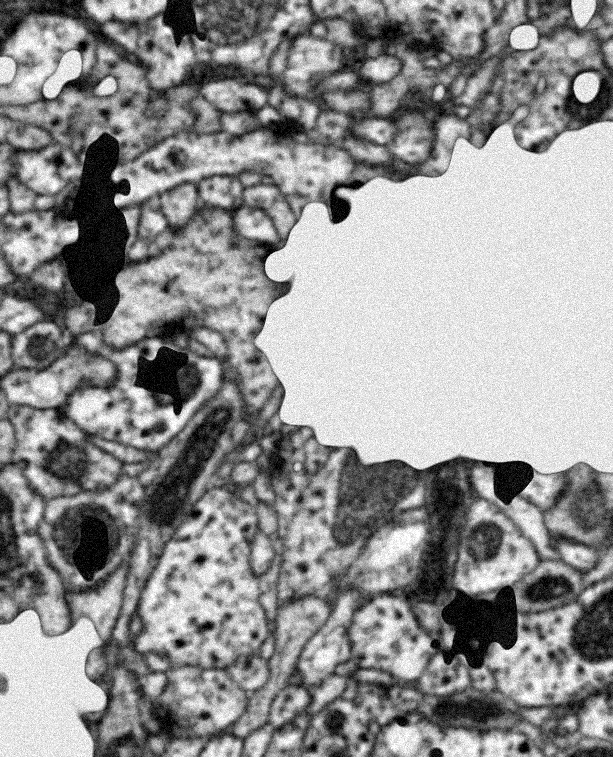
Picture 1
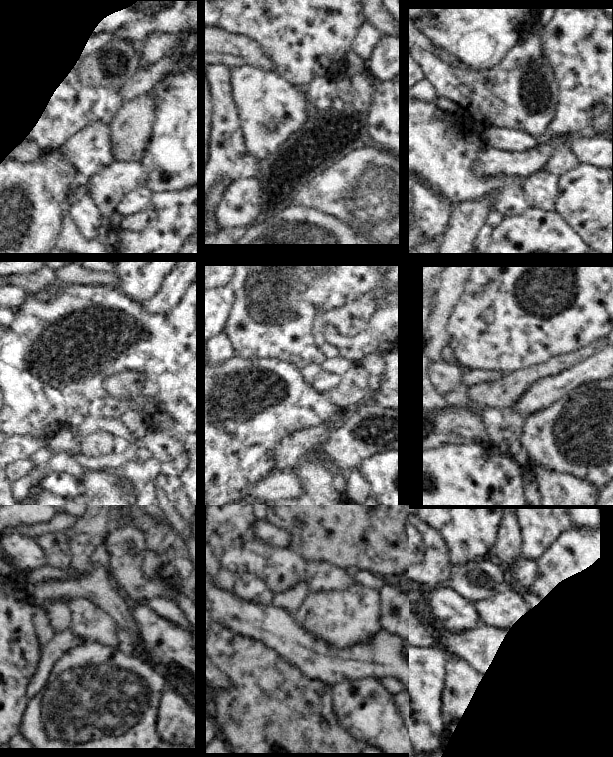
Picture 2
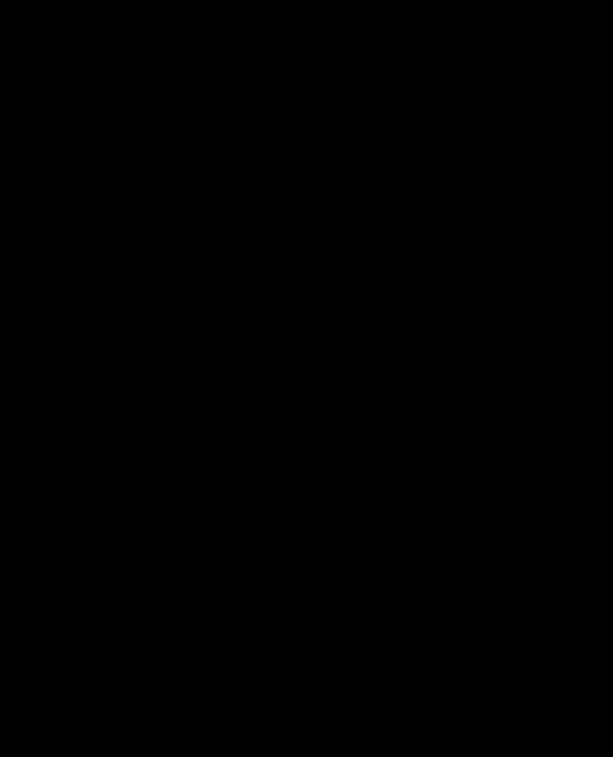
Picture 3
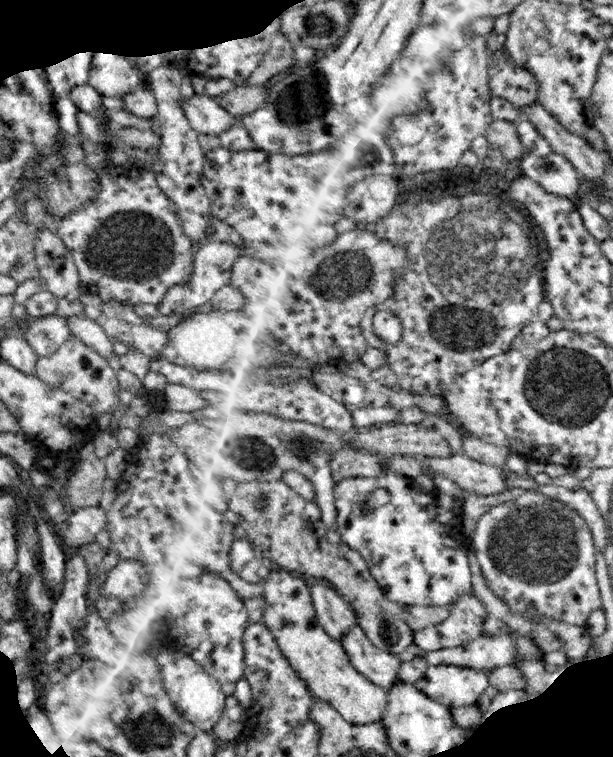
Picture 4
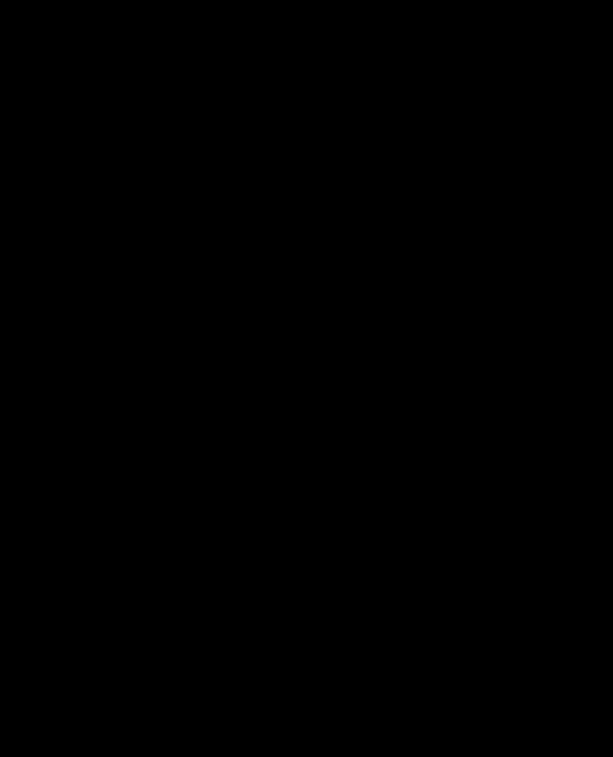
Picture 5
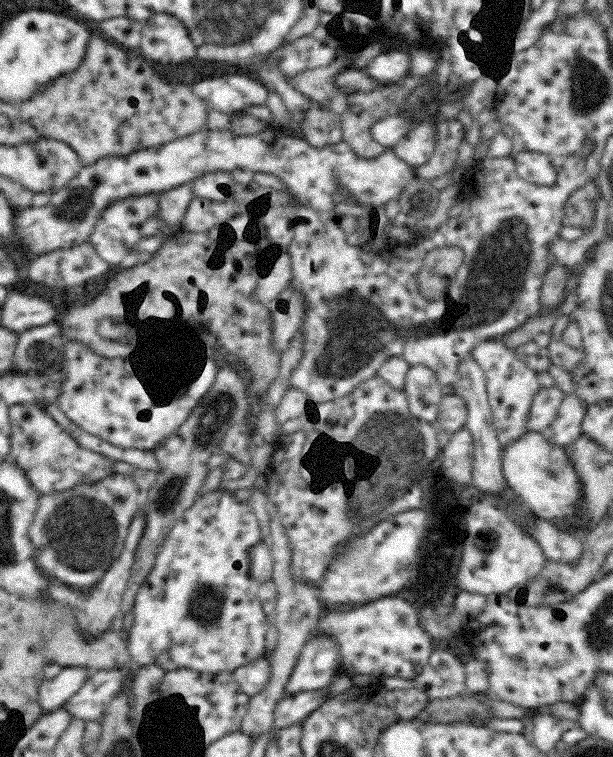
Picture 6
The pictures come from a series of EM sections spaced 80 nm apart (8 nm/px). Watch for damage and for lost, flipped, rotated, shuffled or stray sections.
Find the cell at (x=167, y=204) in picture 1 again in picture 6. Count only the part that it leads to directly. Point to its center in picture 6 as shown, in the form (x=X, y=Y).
(x=173, y=203)

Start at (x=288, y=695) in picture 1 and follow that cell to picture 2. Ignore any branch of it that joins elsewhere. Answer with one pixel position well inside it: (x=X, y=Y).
(x=511, y=140)

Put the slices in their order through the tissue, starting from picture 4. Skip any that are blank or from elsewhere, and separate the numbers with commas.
4, 2, 6, 1

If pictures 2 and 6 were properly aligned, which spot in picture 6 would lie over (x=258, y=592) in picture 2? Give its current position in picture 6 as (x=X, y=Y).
(x=201, y=181)

